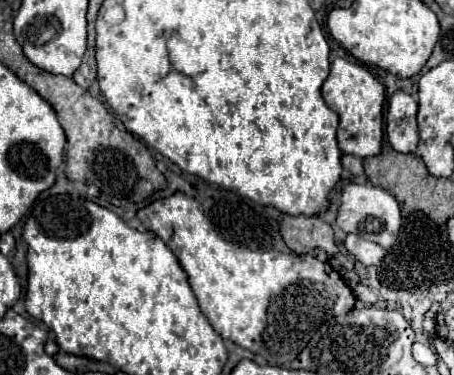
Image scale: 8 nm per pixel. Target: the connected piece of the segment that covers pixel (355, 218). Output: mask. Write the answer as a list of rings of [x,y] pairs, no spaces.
[[[351,183],[343,189],[337,225],[345,233],[353,233],[361,239],[367,239],[367,241],[381,245],[383,249],[391,249],[397,245],[401,223],[403,223],[401,205],[397,203],[397,199],[393,197],[393,193],[389,189],[375,187],[375,185],[355,185],[355,183]]]

